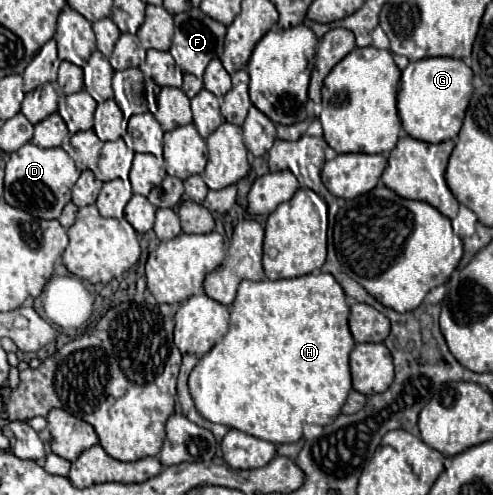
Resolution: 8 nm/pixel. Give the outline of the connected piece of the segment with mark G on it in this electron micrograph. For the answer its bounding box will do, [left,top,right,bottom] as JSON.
[398,57,472,143]

